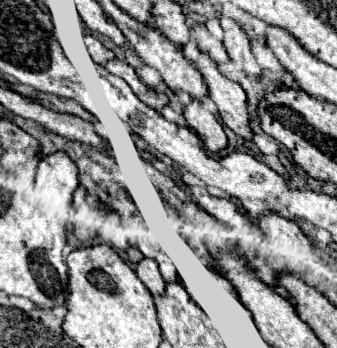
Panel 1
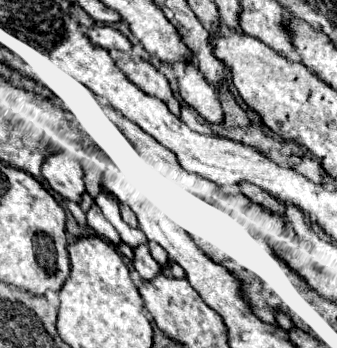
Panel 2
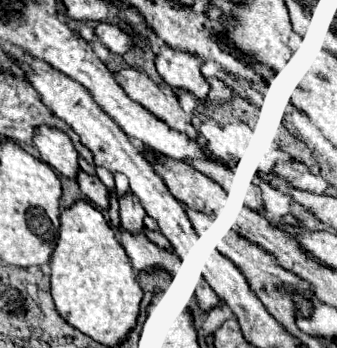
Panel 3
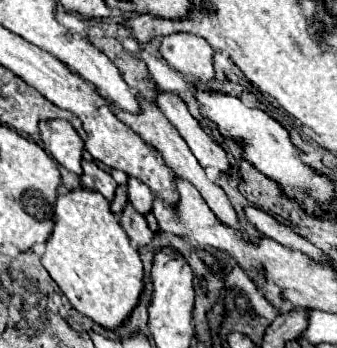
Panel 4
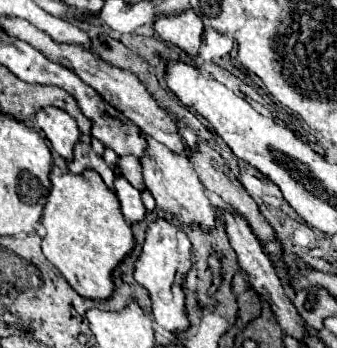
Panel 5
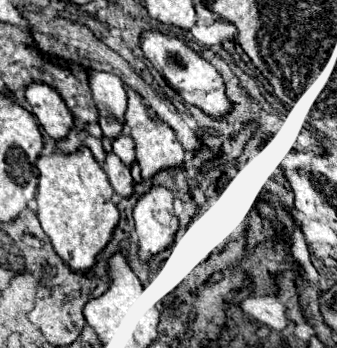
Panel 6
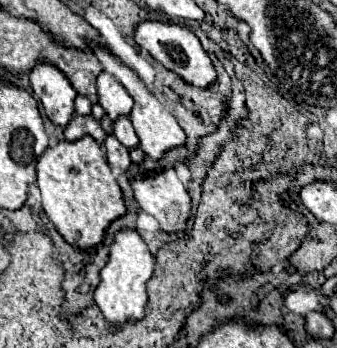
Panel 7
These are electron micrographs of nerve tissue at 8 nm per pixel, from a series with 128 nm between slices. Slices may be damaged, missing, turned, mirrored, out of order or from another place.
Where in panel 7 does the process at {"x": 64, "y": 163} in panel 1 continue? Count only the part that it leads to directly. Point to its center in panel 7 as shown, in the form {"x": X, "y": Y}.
{"x": 58, "y": 97}

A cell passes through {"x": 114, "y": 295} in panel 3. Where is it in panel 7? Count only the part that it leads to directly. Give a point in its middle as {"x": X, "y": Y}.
{"x": 80, "y": 197}

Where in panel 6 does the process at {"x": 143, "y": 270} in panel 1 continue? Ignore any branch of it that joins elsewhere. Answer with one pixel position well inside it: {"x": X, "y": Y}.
{"x": 124, "y": 146}

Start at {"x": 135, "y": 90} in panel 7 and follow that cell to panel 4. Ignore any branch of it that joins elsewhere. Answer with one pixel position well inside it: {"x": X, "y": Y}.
{"x": 291, "y": 283}

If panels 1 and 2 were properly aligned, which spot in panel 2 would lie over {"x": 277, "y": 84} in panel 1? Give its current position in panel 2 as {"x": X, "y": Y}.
{"x": 278, "y": 78}

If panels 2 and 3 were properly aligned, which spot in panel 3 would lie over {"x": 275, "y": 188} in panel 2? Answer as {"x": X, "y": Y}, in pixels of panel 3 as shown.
{"x": 279, "y": 203}

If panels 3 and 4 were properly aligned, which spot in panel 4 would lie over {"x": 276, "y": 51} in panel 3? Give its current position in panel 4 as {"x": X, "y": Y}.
{"x": 285, "y": 56}

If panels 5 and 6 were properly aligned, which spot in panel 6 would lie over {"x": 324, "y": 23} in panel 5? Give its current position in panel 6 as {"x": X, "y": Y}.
{"x": 322, "y": 22}

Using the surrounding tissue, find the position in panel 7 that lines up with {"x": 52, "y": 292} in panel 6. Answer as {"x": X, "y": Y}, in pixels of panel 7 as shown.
{"x": 59, "y": 296}

